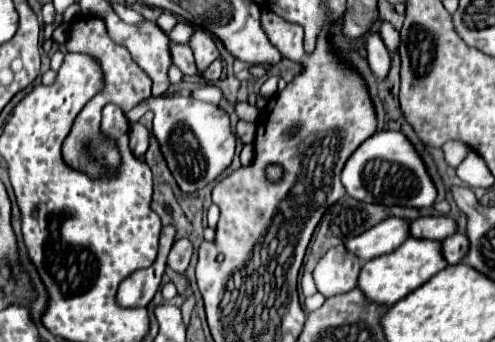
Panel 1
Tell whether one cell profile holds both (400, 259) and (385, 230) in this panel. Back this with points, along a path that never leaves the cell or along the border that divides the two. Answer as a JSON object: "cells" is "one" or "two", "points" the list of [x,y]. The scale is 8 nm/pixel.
{"cells":"two","points":[[362,263],[370,261],[370,259],[377,259],[382,255],[386,255],[386,253],[392,253],[392,251],[401,247],[402,243],[411,236]]}

